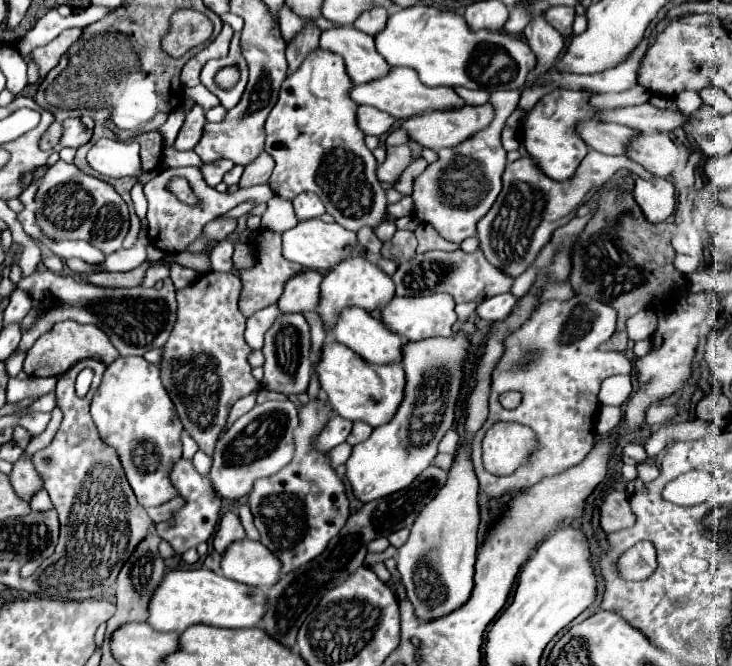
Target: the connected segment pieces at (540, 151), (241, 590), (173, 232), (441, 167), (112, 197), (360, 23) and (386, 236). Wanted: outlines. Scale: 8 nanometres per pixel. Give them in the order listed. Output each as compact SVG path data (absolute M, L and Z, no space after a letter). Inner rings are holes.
M558 89L544 95L536 107L530 111L526 123L522 125L522 137L528 153L536 159L538 167L552 179L570 179L588 153L588 145L576 135L576 123L592 119L596 109L588 105L590 93Z
M188 569L188 571L168 571L158 585L158 593L154 593L154 601L150 601L150 621L156 631L178 631L182 633L186 627L194 623L204 623L212 627L254 627L266 611L264 591L258 587L250 587L232 579L226 579L210 569Z
M186 167L186 169L168 169L168 171L160 171L150 183L144 185L144 195L148 199L148 223L150 223L150 229L148 229L148 237L150 237L150 243L166 253L182 253L188 249L188 245L192 245L196 239L200 239L202 236L203 228L206 223L216 219L218 215L226 215L230 207L234 207L236 203L240 201L256 201L256 203L266 203L274 197L274 193L270 191L268 185L256 185L256 187L248 187L248 189L238 189L234 193L218 193L216 189L208 187L200 175L200 171L196 167ZM172 177L184 177L188 179L190 187L194 189L194 193L198 195L198 199L202 201L202 205L198 207L190 207L190 205L184 205L172 191L166 189L166 183L172 179Z
M494 91L490 95L490 103L496 111L492 125L466 139L458 147L440 149L440 159L434 165L428 165L426 171L414 179L414 217L436 227L444 239L462 243L464 239L476 235L478 221L490 211L500 195L502 173L506 167L506 151L500 143L500 131L510 113L516 109L518 99L518 91Z
M60 159L56 165L46 169L36 193L36 203L38 225L48 237L90 241L90 245L102 249L106 255L122 249L122 241L130 227L130 217L124 199L112 189L110 183L90 177L76 165Z
M374 7L366 13L362 13L356 21L354 21L354 27L368 33L368 35L376 35L380 29L384 29L386 25L386 9L384 7Z
M384 221L382 225L376 227L374 233L376 233L376 237L378 237L380 241L390 241L390 237L394 237L394 233L396 233L396 225L390 223L390 221Z

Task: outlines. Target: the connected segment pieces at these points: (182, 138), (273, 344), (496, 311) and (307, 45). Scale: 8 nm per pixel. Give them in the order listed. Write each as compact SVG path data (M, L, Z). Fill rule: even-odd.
M195 104L186 114L185 122L180 129L176 141L175 148L179 151L193 150L200 137L207 120L205 111L200 105Z
M280 313L274 325L266 333L266 341L262 347L264 353L264 379L262 387L268 391L278 391L284 395L300 395L306 393L312 363L310 363L310 331L308 323L298 313Z
M510 291L502 295L494 295L486 303L480 303L476 307L476 315L486 321L504 321L512 313L516 303L518 303L518 297L512 295Z
M312 23L288 45L286 49L286 61L288 61L288 69L290 73L294 73L302 61L314 53L314 49L318 49L318 39L320 39L320 29L312 27Z

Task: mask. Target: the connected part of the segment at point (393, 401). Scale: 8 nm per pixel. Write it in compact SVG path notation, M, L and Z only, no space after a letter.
M338 341L324 343L318 359L314 361L314 373L322 391L328 395L332 409L350 421L366 421L372 427L388 423L396 413L404 391L404 369L400 363L374 365L356 355L352 349Z

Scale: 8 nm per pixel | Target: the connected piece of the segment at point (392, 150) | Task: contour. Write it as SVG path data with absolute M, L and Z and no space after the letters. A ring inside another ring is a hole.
M398 145L398 147L388 147L386 149L386 161L378 167L378 179L382 183L394 183L400 179L404 169L414 161L414 155L408 145Z

